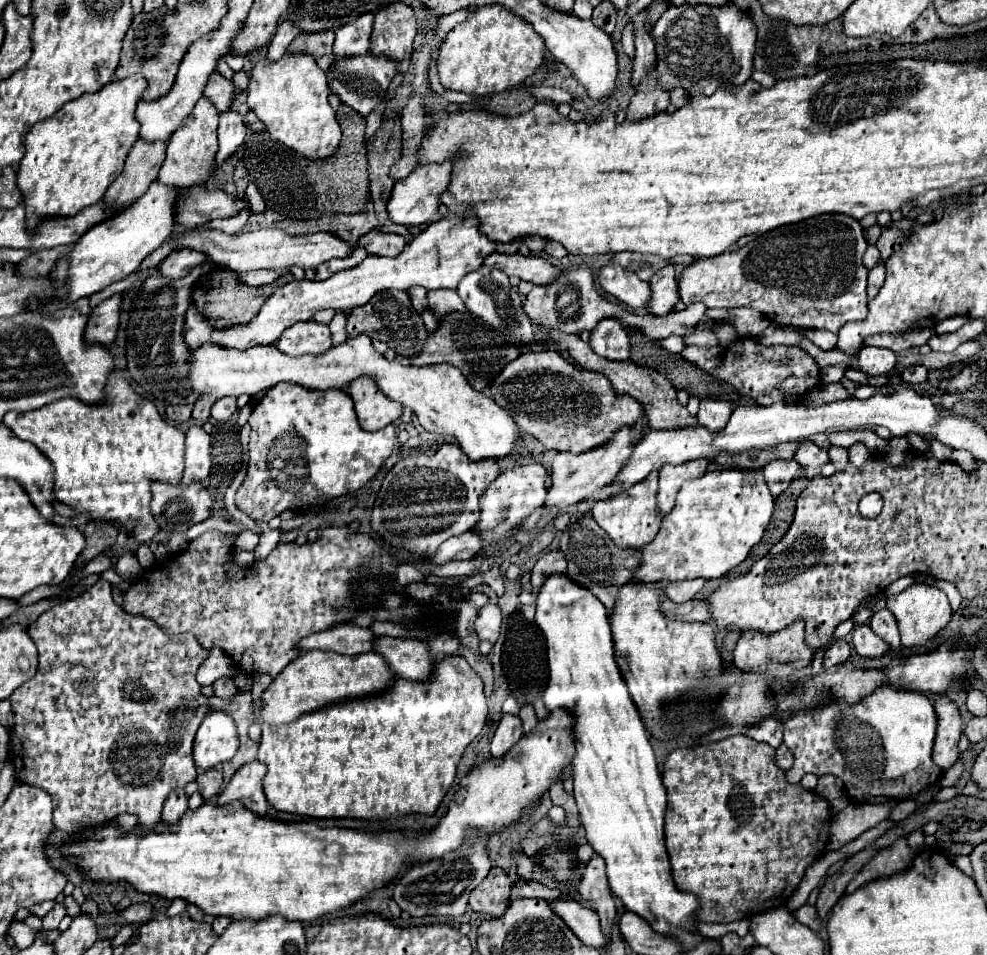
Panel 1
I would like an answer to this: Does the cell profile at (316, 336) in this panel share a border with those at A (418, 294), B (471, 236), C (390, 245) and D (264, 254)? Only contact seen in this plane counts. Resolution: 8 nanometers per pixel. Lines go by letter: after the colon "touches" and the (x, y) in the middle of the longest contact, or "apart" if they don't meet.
A: apart
B: touches (291, 326)
C: apart
D: apart

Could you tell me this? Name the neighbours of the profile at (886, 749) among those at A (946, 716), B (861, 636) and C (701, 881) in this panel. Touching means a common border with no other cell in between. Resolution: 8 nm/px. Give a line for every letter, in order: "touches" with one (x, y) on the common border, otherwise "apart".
A: touches (934, 736)
B: apart
C: touches (789, 782)

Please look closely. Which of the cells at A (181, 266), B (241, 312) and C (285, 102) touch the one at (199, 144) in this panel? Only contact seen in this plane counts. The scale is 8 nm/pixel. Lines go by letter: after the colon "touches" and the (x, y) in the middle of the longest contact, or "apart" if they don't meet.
A: apart
B: apart
C: apart

